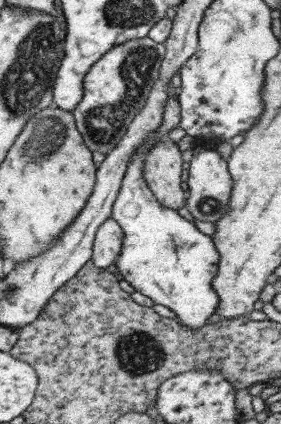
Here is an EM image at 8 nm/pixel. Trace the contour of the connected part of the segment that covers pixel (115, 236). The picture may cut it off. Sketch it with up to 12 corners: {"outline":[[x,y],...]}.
{"outline":[[108,218],[96,230],[91,262],[116,265],[123,229]]}

